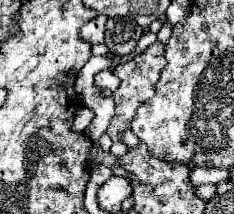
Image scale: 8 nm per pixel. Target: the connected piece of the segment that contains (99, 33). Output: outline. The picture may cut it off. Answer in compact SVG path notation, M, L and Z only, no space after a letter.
M96 16L94 20L86 22L80 28L80 38L88 44L100 44L104 40L104 24L106 24L106 16Z

